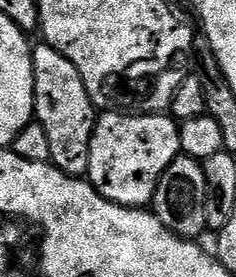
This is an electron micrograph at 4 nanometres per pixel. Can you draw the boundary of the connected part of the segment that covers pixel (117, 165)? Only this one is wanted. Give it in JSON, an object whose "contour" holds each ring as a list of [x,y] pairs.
{"contour":[[[103,112],[95,123],[86,177],[111,202],[143,208],[150,203],[165,168],[180,154],[179,123],[166,113]]]}

